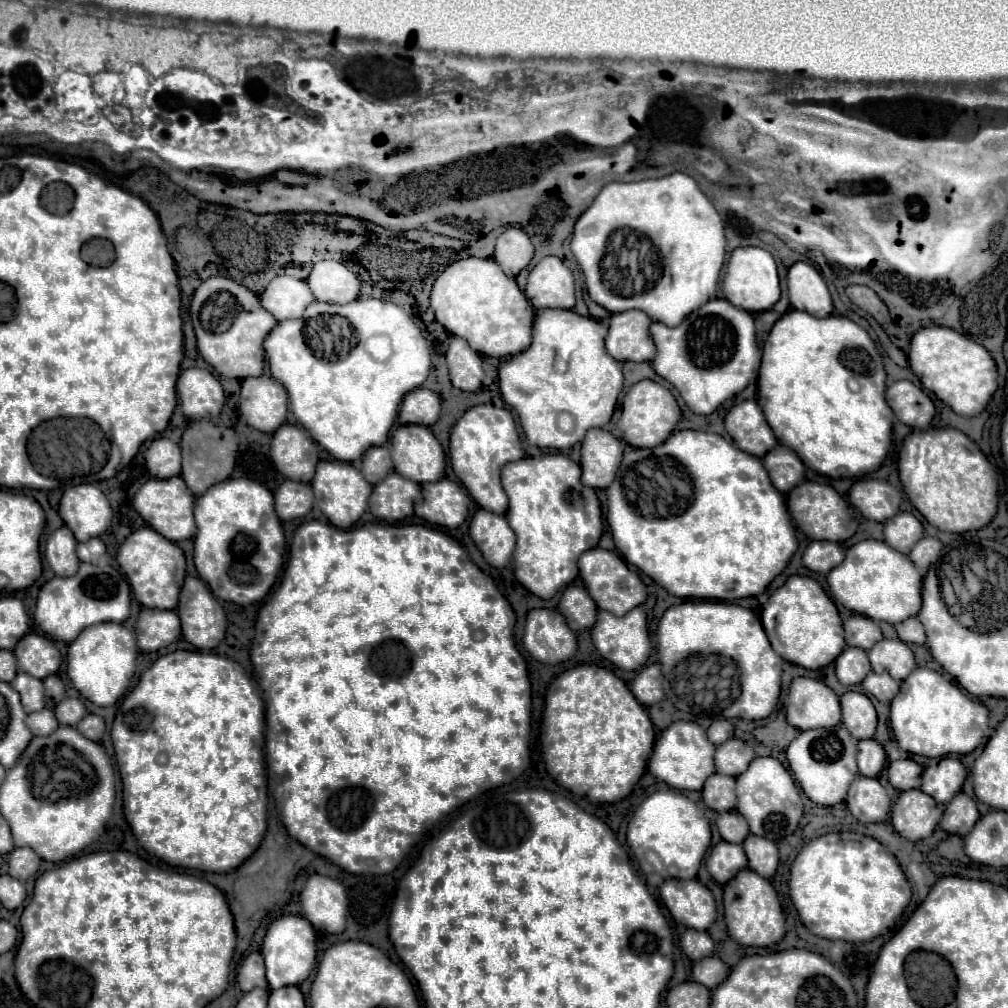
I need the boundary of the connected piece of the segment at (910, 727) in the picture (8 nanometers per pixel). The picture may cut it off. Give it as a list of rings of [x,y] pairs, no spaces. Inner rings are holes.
[[[915,668],[907,680],[901,682],[901,690],[891,702],[889,720],[903,750],[937,758],[947,754],[969,754],[981,745],[989,728],[989,710],[939,672]]]

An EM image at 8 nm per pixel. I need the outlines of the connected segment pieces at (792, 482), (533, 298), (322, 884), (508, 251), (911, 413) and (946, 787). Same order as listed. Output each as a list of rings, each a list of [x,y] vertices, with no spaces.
[[[783,444],[763,458],[763,466],[769,472],[773,486],[783,494],[793,490],[805,478],[805,464],[791,448]]]
[[[545,256],[529,274],[525,296],[537,310],[573,308],[575,282],[571,270],[557,258]]]
[[[321,874],[309,876],[301,892],[301,908],[315,930],[327,934],[341,934],[345,930],[347,894],[341,882]]]
[[[507,228],[497,240],[493,258],[507,276],[515,278],[531,262],[533,244],[521,228]]]
[[[911,380],[893,382],[887,388],[887,404],[895,416],[911,428],[927,428],[935,416],[933,400]]]
[[[941,758],[937,764],[931,764],[923,772],[925,794],[931,794],[939,804],[947,804],[965,782],[965,768],[957,758]]]

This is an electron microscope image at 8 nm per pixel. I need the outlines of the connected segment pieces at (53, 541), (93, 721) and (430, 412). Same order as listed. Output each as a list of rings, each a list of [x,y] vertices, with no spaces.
[[[67,526],[57,528],[47,538],[45,556],[47,556],[51,570],[57,576],[71,576],[79,568],[79,558],[75,554],[75,546],[77,546],[75,536],[71,534],[71,530],[67,530]]]
[[[87,714],[79,724],[77,724],[77,730],[85,736],[85,738],[91,738],[95,742],[99,742],[103,738],[103,732],[105,732],[105,720],[101,716],[95,716],[95,714]]]
[[[415,388],[411,390],[411,394],[405,394],[403,398],[399,410],[399,422],[431,426],[437,422],[439,412],[441,412],[439,396],[427,388]]]

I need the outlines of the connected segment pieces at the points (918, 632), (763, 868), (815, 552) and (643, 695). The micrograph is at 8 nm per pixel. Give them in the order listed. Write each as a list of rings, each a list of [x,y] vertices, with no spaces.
[[[909,618],[901,624],[897,624],[895,628],[897,628],[899,638],[907,644],[923,644],[925,642],[925,630],[917,618]]]
[[[749,834],[743,842],[743,850],[749,858],[749,868],[763,878],[771,878],[779,866],[779,850],[775,842]]]
[[[811,542],[803,552],[803,566],[811,572],[827,574],[843,562],[845,550],[837,542]]]
[[[649,664],[645,668],[641,668],[633,682],[631,682],[631,692],[635,694],[635,698],[643,704],[643,706],[651,706],[655,702],[663,700],[663,686],[661,686],[661,668],[659,664]]]

